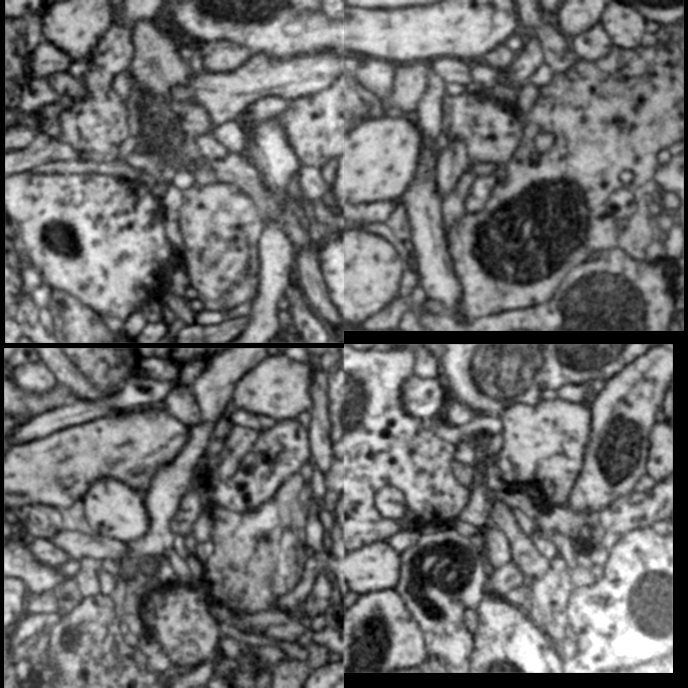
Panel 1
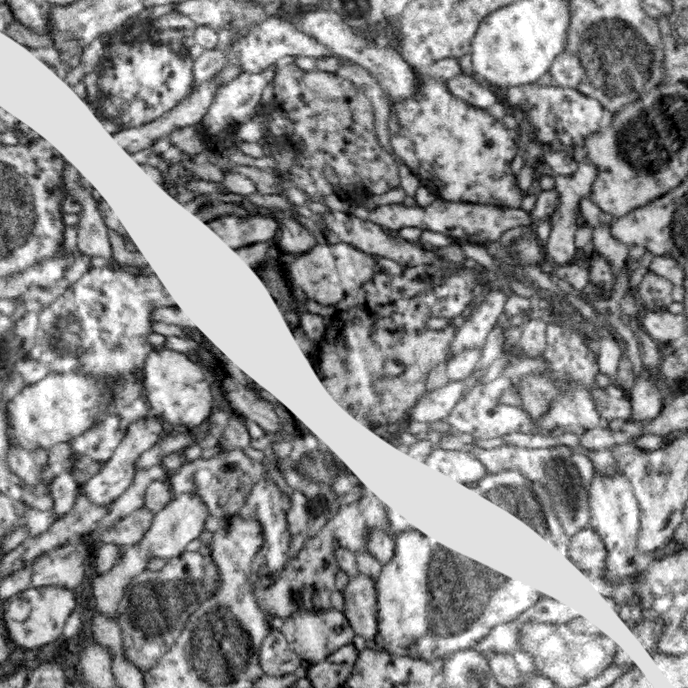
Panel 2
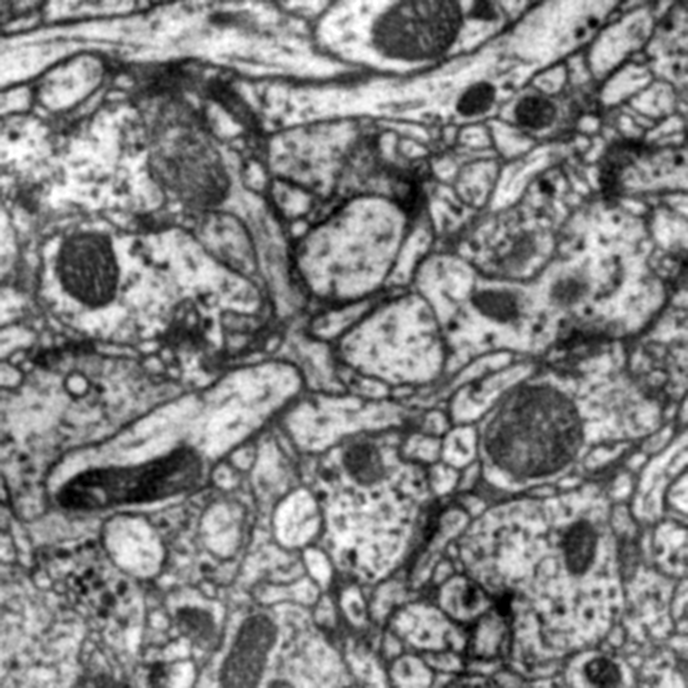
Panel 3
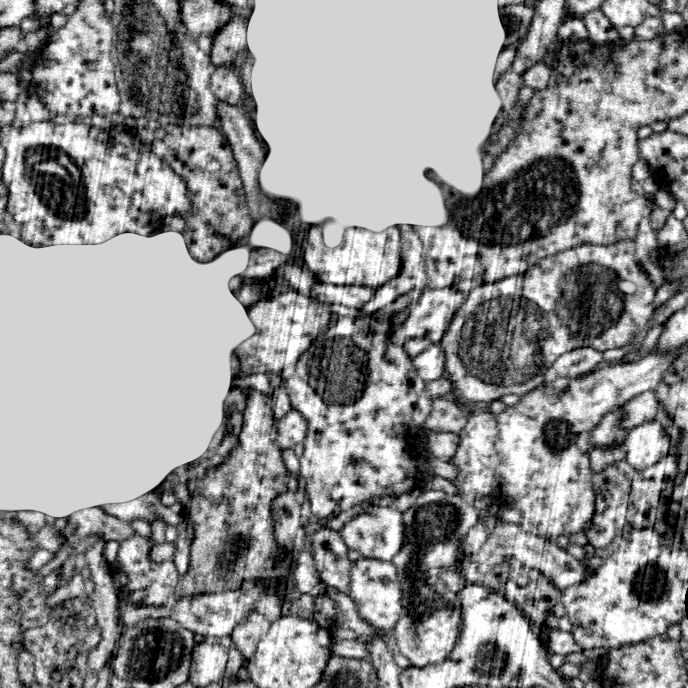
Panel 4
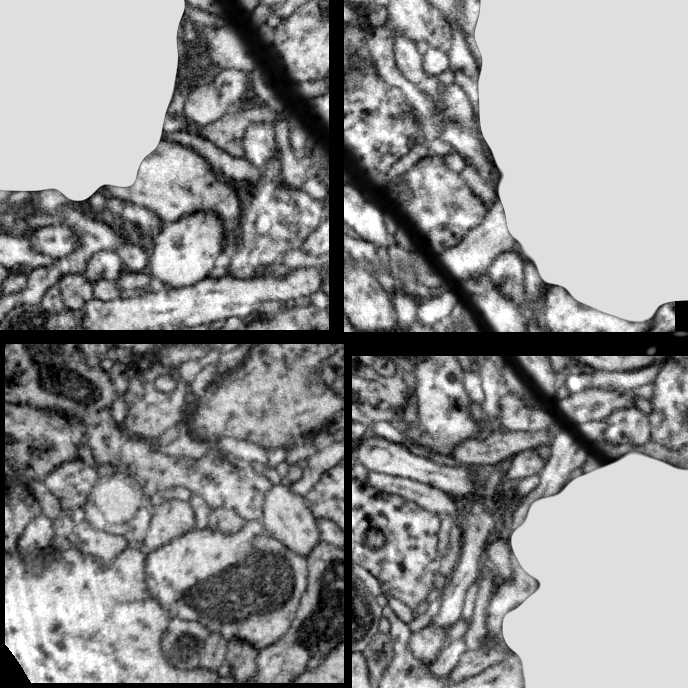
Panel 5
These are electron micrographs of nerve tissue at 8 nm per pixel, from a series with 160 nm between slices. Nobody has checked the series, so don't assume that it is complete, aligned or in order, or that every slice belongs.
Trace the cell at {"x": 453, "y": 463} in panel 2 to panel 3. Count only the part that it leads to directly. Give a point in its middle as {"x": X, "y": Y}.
{"x": 424, "y": 627}

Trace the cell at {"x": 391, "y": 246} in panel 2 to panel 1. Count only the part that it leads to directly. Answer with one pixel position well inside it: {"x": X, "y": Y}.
{"x": 357, "y": 396}

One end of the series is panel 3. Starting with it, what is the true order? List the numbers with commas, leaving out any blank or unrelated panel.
3, 4, 1, 5, 2

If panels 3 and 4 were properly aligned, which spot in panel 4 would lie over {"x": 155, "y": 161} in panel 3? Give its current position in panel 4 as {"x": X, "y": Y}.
{"x": 123, "y": 78}

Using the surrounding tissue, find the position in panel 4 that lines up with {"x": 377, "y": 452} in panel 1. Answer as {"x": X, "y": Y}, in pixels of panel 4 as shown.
{"x": 372, "y": 418}

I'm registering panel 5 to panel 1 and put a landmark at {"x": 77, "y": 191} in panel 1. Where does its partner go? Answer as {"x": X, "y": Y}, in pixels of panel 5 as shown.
{"x": 369, "y": 79}

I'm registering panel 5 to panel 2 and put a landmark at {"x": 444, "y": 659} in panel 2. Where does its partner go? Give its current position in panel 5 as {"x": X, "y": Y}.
{"x": 182, "y": 623}

